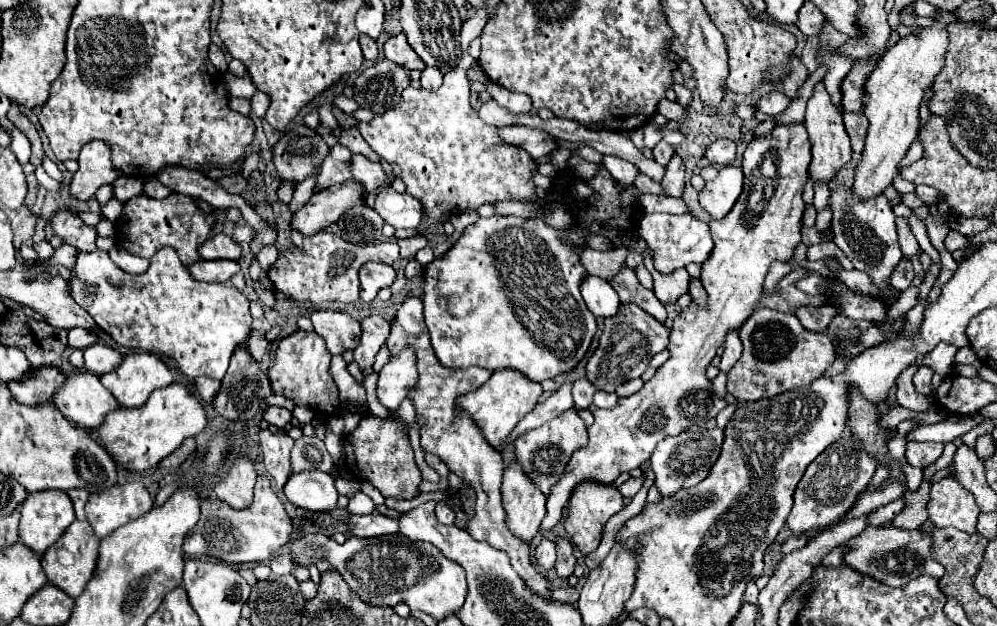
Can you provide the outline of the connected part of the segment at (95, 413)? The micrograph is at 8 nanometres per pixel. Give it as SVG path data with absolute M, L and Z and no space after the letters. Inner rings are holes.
M91 372L69 374L53 394L53 404L65 418L89 430L97 428L107 412L119 408L113 394L99 382L99 376Z

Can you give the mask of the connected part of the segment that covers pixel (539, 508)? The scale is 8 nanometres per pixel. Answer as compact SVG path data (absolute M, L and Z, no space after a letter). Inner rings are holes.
M517 460L505 468L501 490L509 530L523 540L533 540L545 516L545 494L521 472Z

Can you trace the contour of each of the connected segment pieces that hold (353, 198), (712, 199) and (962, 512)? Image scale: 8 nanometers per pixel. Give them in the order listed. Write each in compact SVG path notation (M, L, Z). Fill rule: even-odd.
M357 180L329 186L311 196L311 200L293 214L291 226L305 236L311 236L339 220L349 208L353 208L353 204L365 204L365 188L361 188Z
M725 166L719 170L717 178L707 182L699 192L701 208L715 220L721 220L737 202L743 190L743 172L735 166Z
M947 476L939 482L933 482L927 512L929 520L939 528L953 526L973 534L977 530L975 526L981 510L977 508L973 494L965 490L953 476Z

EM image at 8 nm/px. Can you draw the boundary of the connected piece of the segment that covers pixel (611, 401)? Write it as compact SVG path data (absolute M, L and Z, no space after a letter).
M595 392L595 398L593 398L597 408L613 408L617 400L619 400L617 394L605 394L605 392Z

